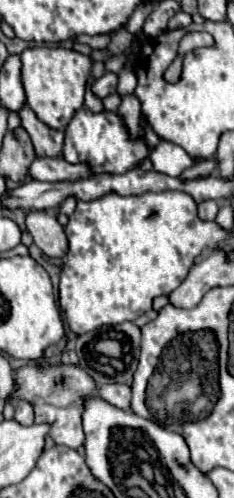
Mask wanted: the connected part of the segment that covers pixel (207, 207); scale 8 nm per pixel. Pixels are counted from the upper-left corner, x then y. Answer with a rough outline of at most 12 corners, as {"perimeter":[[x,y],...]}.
{"perimeter":[[202,201],[198,215],[204,221],[214,221],[218,213],[216,201]]}

